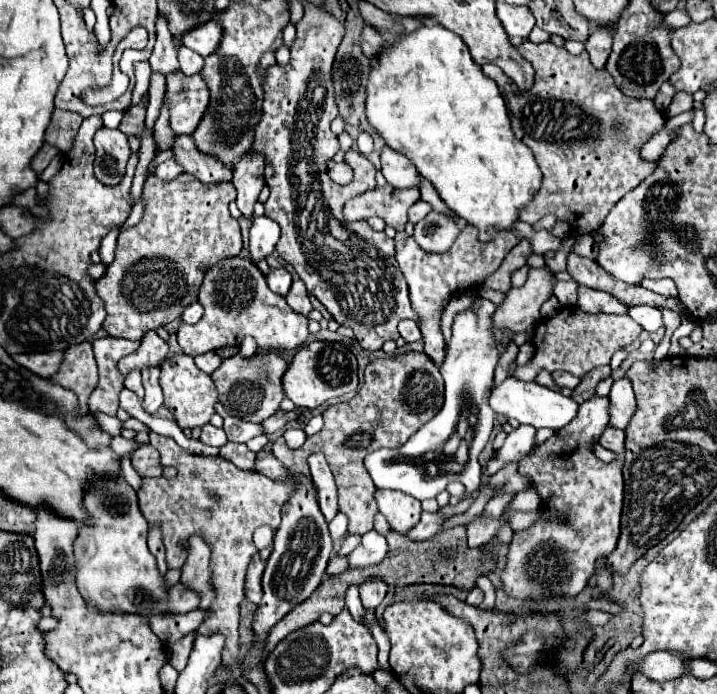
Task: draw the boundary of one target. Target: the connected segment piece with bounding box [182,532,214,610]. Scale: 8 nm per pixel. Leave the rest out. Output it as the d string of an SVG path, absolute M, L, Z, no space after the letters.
M202 534L190 536L190 554L186 564L182 566L182 582L194 586L194 590L202 596L200 608L206 610L214 602L214 586L210 580L210 546L202 538Z

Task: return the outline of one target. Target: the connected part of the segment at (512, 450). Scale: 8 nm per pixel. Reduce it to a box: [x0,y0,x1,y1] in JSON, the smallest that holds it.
[482,426,536,486]

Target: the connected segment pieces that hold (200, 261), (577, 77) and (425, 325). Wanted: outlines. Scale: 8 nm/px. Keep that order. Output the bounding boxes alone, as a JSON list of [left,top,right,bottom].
[[96,174,242,340],[482,42,666,232],[396,226,518,364]]

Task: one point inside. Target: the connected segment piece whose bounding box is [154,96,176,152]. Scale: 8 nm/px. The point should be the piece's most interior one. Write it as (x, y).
(163, 133)

